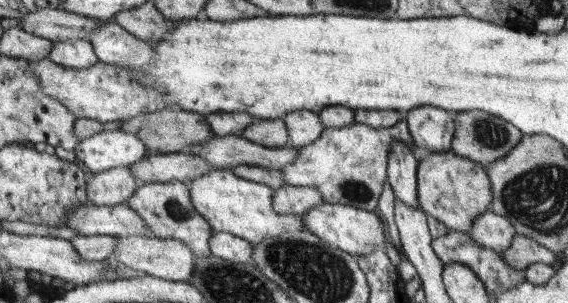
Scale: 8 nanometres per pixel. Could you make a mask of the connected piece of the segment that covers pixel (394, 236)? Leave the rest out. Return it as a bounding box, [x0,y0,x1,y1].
[378,180,416,282]

